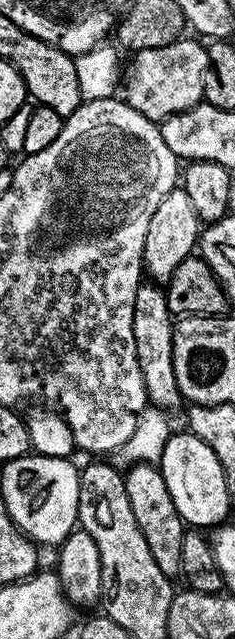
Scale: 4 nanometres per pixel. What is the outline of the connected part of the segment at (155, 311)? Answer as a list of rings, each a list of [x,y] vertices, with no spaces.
[[[152,281],[142,282],[135,293],[135,317],[131,317],[131,329],[135,329],[135,357],[139,361],[139,373],[143,373],[146,400],[166,413],[173,413],[183,403],[173,364],[174,326],[175,316],[169,312],[164,290]]]

